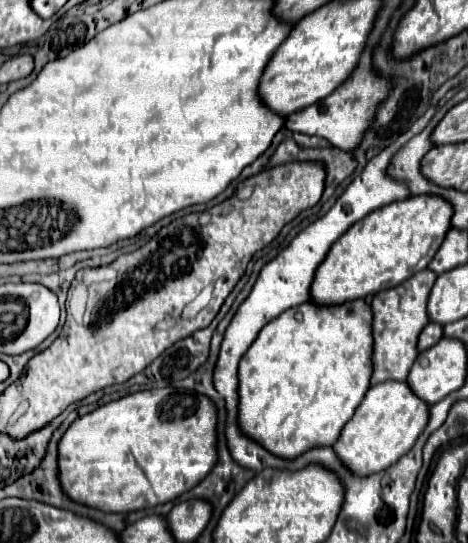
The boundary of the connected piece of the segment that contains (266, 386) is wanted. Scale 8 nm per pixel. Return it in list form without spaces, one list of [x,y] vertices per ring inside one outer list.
[[[365,300],[345,302],[341,306],[317,306],[307,302],[277,316],[251,344],[249,362],[247,354],[239,362],[239,430],[267,448],[269,454],[285,460],[295,460],[311,448],[333,446],[369,388],[373,372],[371,342],[371,308]]]

